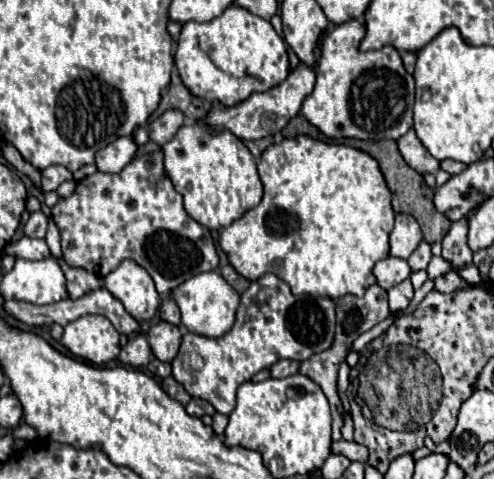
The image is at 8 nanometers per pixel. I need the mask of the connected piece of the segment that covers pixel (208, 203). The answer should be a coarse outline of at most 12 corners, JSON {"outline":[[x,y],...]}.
{"outline":[[182,126],[162,146],[186,212],[220,230],[260,204],[232,132]]}

